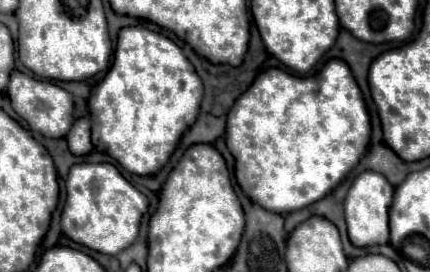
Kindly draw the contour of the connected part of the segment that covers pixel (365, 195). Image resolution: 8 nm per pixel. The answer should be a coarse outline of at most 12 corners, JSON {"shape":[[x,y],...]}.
{"shape":[[365,170],[345,196],[353,246],[389,242],[393,186]]}

